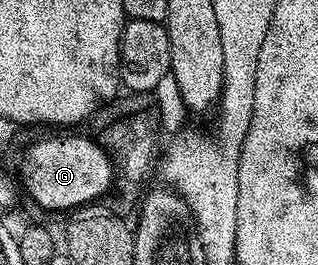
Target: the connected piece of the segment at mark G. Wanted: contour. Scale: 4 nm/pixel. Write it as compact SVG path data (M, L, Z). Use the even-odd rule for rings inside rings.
M65 135L62 139L41 139L31 144L21 159L21 183L23 191L25 186L39 206L49 211L69 211L104 196L114 186L113 160L96 138Z

